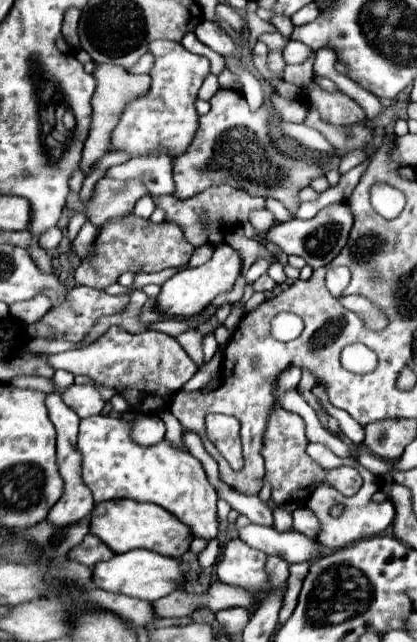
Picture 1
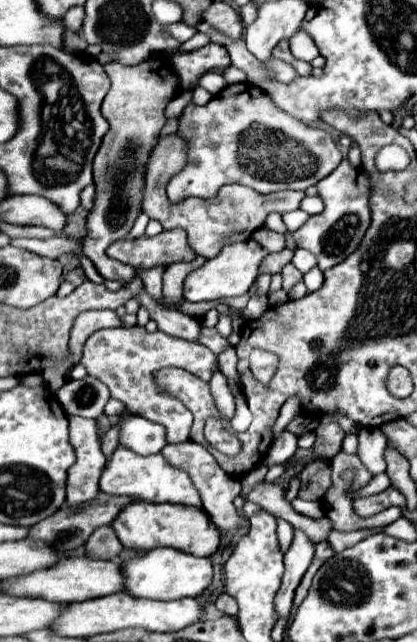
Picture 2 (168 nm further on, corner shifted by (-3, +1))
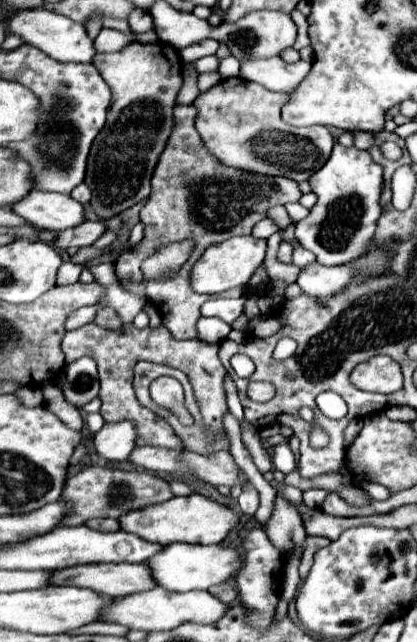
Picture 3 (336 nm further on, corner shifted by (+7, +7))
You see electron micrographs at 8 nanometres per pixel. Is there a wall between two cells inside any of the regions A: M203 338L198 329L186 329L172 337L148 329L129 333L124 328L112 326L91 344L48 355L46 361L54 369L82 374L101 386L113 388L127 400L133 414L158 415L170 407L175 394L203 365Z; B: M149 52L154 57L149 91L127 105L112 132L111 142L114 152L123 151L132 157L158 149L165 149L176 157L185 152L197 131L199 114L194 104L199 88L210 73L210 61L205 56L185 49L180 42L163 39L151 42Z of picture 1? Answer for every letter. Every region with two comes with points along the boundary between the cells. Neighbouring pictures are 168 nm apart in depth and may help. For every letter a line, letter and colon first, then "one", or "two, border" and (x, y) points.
A: two, border (174, 337), (185, 352), (198, 367)
B: one

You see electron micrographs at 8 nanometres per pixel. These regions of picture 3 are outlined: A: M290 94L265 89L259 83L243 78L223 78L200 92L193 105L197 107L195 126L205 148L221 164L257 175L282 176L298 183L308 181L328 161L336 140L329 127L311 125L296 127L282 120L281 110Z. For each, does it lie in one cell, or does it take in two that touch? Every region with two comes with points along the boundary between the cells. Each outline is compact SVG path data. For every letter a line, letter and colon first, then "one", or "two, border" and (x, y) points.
A: one

